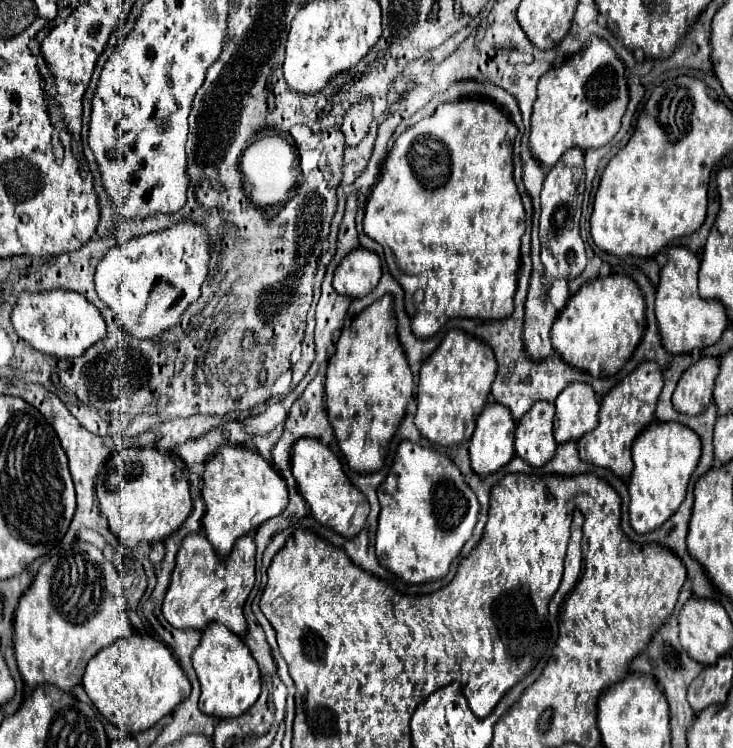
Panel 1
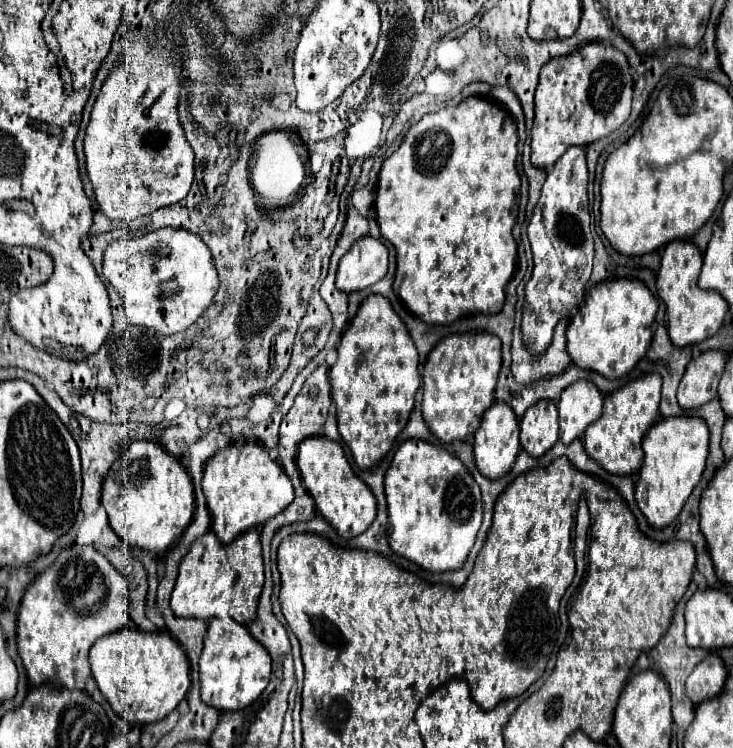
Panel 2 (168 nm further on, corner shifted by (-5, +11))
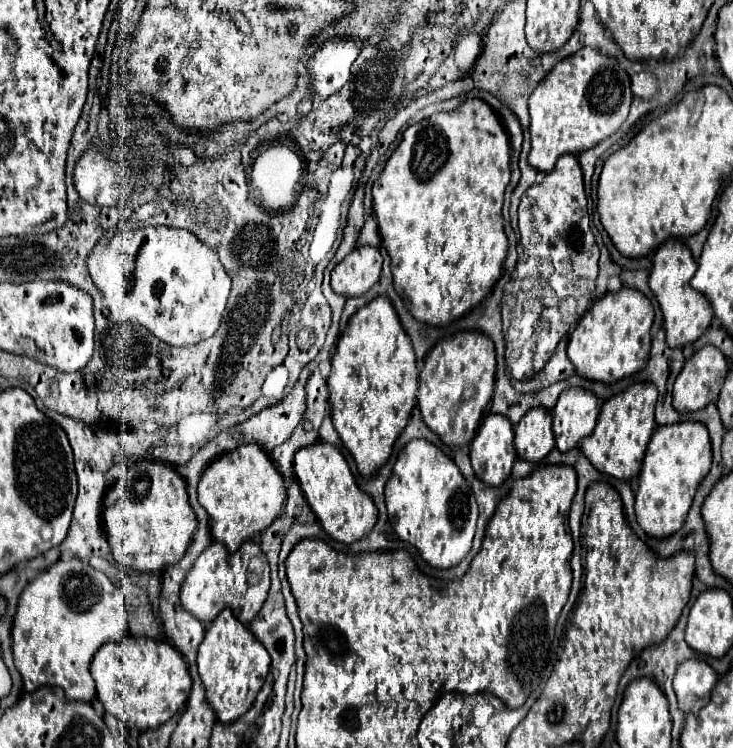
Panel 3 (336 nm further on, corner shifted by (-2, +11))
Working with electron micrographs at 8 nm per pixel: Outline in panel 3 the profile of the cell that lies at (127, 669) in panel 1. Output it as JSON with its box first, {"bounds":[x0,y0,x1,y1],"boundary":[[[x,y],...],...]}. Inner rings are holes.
{"bounds":[91,635,193,731],"boundary":[[[131,635],[101,645],[91,661],[91,675],[97,683],[97,699],[103,703],[105,713],[114,716],[125,727],[139,731],[157,729],[177,715],[193,685],[187,663],[173,645]]]}

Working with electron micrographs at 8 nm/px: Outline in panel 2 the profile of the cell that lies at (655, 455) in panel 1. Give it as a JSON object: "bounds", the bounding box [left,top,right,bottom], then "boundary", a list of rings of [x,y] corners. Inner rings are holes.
{"bounds":[636,417,708,529],"boundary":[[[666,417],[656,421],[644,441],[644,463],[636,483],[636,503],[656,529],[670,525],[698,485],[708,455],[708,425],[698,417]]]}

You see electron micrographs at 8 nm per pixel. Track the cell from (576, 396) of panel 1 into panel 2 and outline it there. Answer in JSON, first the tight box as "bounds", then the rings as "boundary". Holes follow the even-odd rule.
{"bounds":[558,379,604,445],"boundary":[[[582,379],[566,387],[558,401],[560,441],[568,445],[574,439],[580,439],[586,427],[602,415],[602,401],[604,395],[590,381]]]}

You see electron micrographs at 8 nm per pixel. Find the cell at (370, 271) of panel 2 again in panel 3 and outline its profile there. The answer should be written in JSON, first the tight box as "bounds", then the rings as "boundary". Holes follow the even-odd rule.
{"bounds":[331,247,381,297],"boundary":[[[355,247],[331,271],[331,287],[343,297],[365,295],[381,275],[381,253],[377,247]]]}

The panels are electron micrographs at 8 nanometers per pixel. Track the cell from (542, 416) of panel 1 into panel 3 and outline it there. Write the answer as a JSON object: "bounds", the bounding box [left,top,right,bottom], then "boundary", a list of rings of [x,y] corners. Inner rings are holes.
{"bounds":[515,409,555,461],"boundary":[[[529,409],[515,427],[515,449],[525,461],[539,461],[555,447],[553,417],[547,409]]]}

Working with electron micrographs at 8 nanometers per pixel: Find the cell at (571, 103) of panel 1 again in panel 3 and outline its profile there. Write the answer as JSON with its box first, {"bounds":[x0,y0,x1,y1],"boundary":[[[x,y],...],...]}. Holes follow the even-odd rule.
{"bounds":[529,47,631,173],"boundary":[[[583,47],[571,57],[559,61],[529,97],[529,163],[539,171],[549,173],[561,155],[579,155],[611,137],[627,119],[631,99],[629,75],[615,57],[607,57],[593,47]]]}

